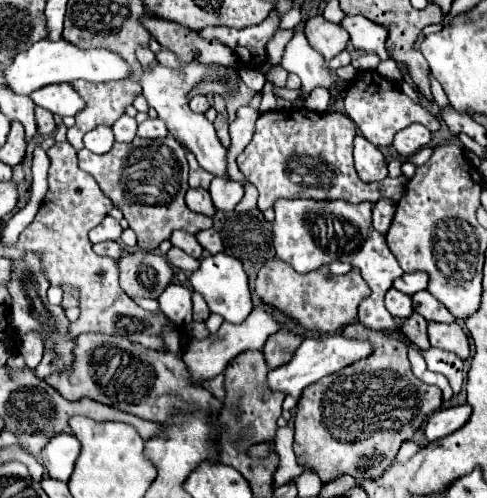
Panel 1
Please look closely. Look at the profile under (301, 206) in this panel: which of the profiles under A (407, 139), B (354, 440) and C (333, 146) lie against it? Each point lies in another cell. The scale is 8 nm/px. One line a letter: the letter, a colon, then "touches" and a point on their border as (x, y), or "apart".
A: apart
B: touches (371, 327)
C: touches (321, 199)

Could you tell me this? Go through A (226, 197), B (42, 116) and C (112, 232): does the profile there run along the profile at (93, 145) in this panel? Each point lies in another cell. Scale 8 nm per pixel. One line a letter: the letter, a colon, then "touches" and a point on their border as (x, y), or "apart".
A: apart
B: apart
C: apart

